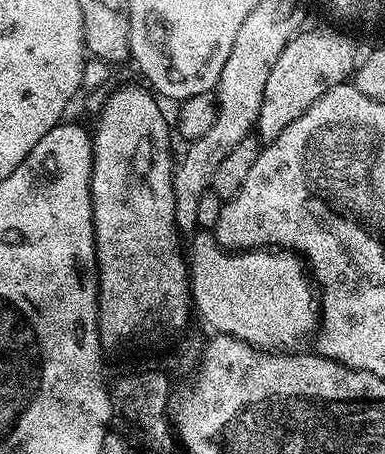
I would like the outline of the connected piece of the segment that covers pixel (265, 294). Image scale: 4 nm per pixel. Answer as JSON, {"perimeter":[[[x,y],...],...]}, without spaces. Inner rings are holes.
{"perimeter":[[[207,229],[200,230],[194,238],[195,237],[195,252],[193,252],[192,255],[189,255],[189,286],[191,289],[191,302],[194,310],[197,312],[197,315],[199,311],[200,317],[212,327],[210,329],[212,332],[221,335],[232,335],[233,337],[248,343],[250,347],[257,347],[261,351],[279,353],[284,349],[298,348],[295,346],[297,346],[307,334],[310,336],[312,332],[316,330],[317,324],[321,318],[321,303],[317,298],[316,288],[313,286],[312,280],[309,278],[308,268],[305,266],[304,260],[300,258],[296,252],[288,251],[286,249],[252,249],[249,251],[232,251],[228,248],[220,247],[219,244],[215,242],[214,234]]]}

